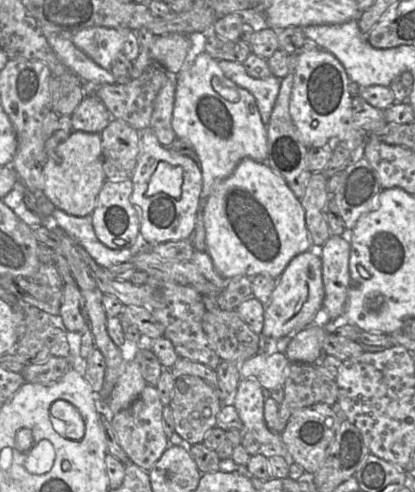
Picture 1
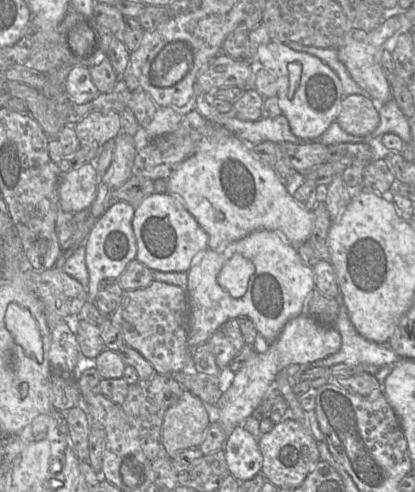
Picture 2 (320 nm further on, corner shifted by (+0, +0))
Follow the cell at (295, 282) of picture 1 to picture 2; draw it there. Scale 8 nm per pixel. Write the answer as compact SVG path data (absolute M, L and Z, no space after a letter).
M305 313L289 320L283 327L279 336L268 344L264 352L256 352L238 370L232 383L221 396L216 407L218 422L226 437L251 416L266 390L276 379L277 374L291 364L306 364L327 358L339 351L341 347L341 335L335 326L323 326Z

